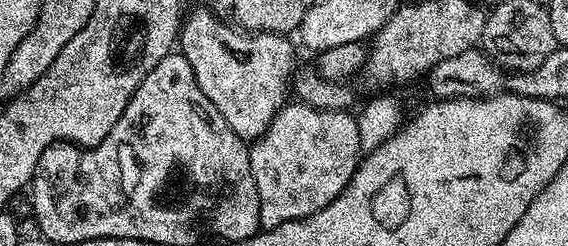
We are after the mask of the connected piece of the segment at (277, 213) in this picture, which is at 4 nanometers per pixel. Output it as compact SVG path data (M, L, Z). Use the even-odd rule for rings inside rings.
M300 103L284 105L267 127L265 134L249 145L251 175L259 191L261 229L274 229L288 221L315 215L315 211L330 205L355 175L362 156L363 148L357 118L352 112L340 109L316 109Z

